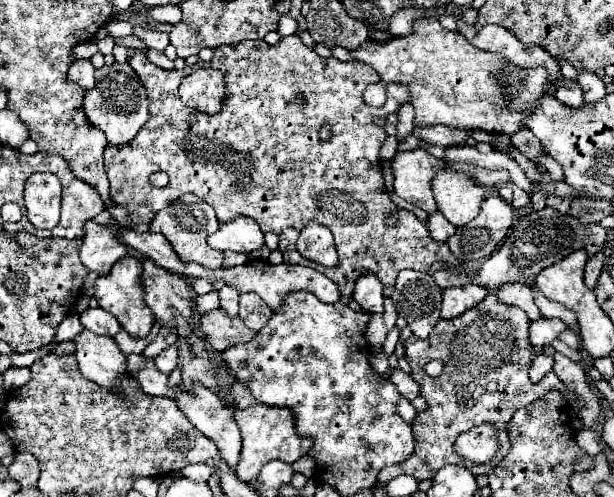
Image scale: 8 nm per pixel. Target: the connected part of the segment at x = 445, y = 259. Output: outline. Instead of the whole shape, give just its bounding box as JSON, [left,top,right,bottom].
[105,35,463,297]

